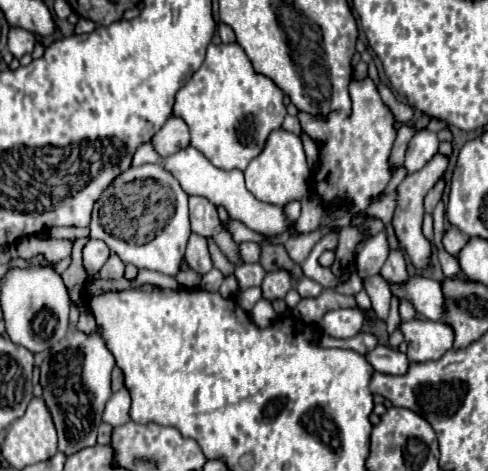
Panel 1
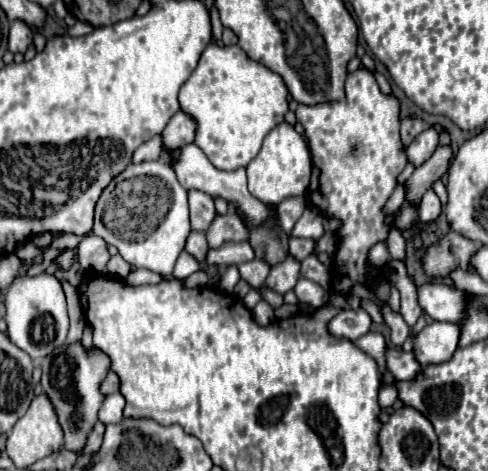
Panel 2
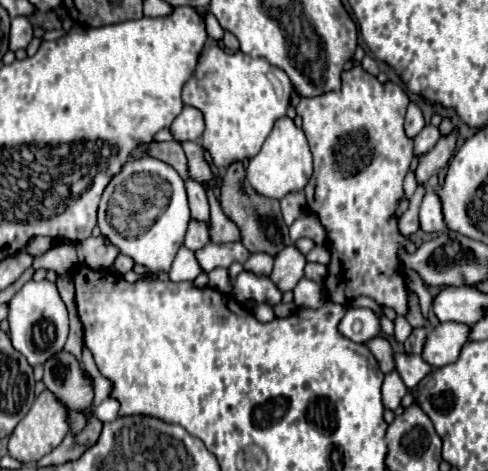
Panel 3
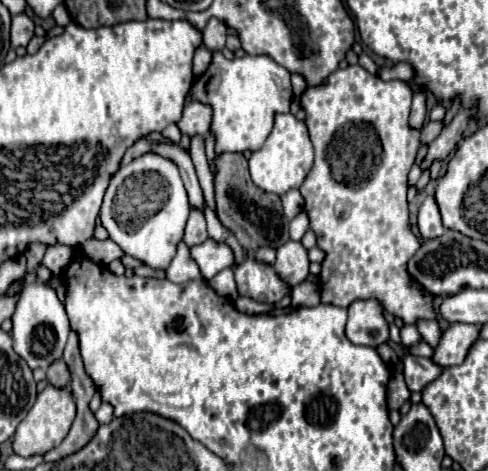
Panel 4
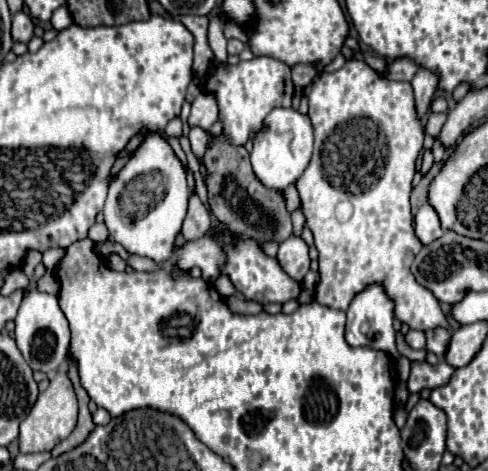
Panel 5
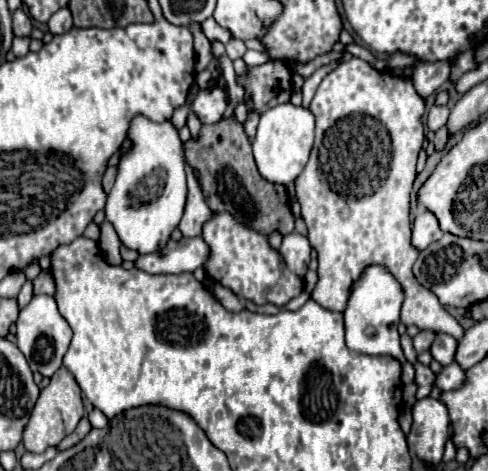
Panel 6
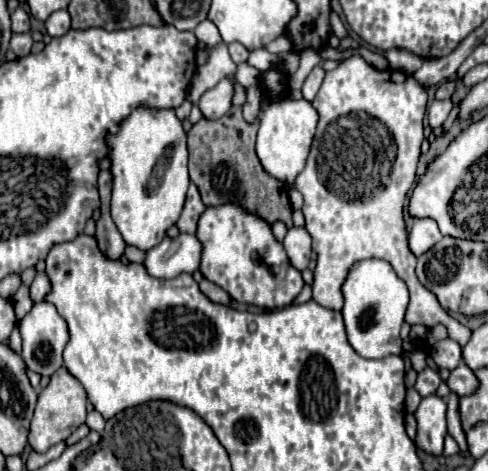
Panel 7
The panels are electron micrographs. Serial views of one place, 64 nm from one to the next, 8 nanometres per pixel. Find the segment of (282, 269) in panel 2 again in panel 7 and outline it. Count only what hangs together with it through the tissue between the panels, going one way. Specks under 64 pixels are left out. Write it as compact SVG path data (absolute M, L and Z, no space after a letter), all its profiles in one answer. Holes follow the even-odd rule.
M296 226L288 230L288 234L286 234L284 242L282 242L282 246L284 246L286 254L288 254L290 264L292 264L296 270L300 270L300 272L302 272L304 268L308 268L310 252L312 252L310 244L312 244L312 238L310 238L310 234L306 232L306 228L296 228Z

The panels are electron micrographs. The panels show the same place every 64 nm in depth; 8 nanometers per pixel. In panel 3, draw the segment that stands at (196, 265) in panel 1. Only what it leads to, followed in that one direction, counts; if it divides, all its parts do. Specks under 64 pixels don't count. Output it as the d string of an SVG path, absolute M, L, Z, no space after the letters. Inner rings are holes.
M192 220L190 222L190 226L188 226L188 232L186 232L186 240L184 240L184 246L188 248L188 250L200 250L200 248L204 248L206 244L208 244L208 228L206 228L206 224L204 222L196 222L196 220Z

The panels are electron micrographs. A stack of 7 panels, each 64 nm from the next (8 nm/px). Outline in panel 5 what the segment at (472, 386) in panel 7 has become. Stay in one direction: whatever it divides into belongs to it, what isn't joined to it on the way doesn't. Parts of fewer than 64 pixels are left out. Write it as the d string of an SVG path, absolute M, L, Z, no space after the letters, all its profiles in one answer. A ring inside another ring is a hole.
M440 360L436 366L428 362L410 362L410 376L408 376L408 390L412 394L424 390L424 388L438 388L440 384L448 382L448 376L452 376L454 368Z

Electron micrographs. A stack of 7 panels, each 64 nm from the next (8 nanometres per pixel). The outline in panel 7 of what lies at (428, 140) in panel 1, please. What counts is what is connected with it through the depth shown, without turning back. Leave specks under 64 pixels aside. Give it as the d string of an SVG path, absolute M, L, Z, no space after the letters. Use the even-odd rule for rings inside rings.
M434 100L432 106L428 108L428 124L430 124L430 128L434 130L434 128L442 126L444 120L448 118L450 110L452 110L452 102L450 100Z

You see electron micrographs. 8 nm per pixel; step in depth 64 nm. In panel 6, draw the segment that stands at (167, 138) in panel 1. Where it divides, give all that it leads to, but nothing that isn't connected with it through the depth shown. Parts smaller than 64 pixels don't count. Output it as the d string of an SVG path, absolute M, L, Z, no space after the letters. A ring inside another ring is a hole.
M214 86L214 88L198 92L198 96L192 104L192 112L200 118L202 124L216 124L226 112L224 90L220 86Z

